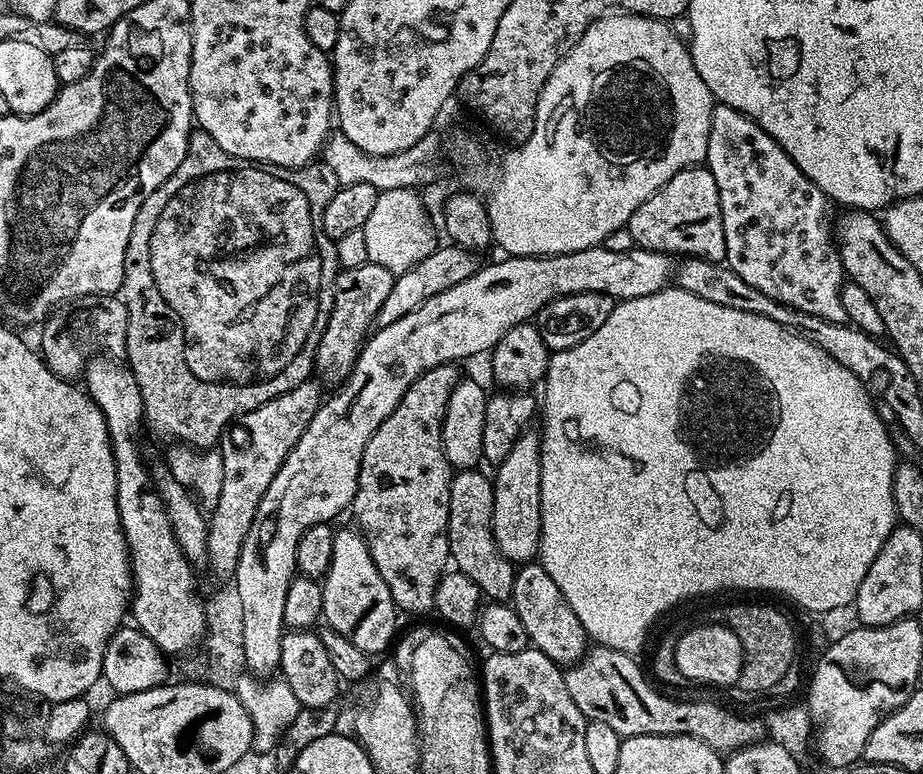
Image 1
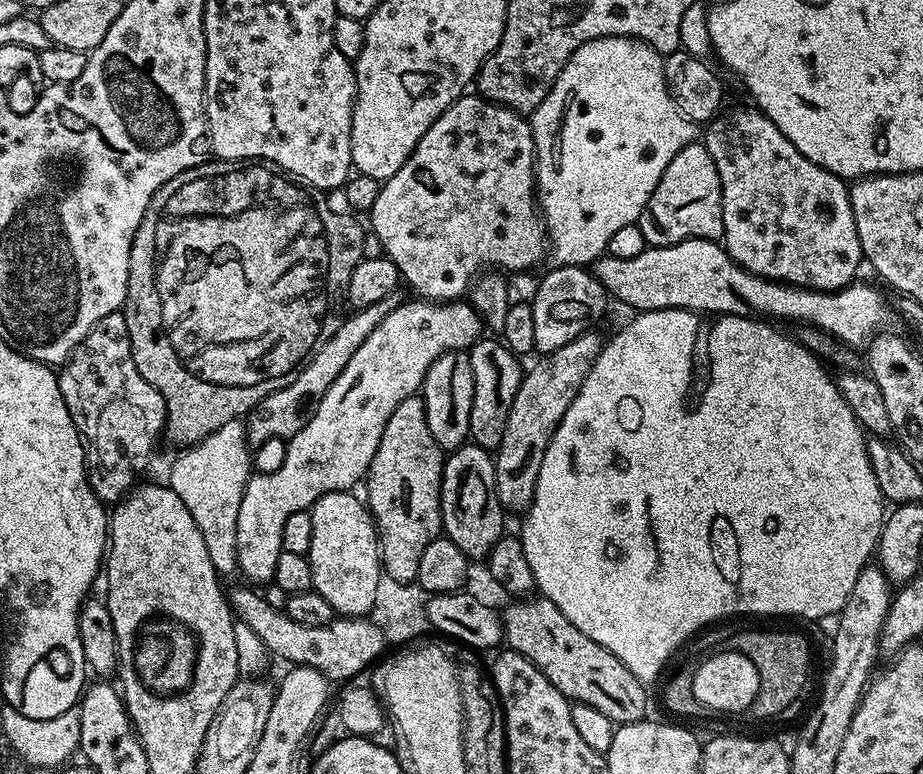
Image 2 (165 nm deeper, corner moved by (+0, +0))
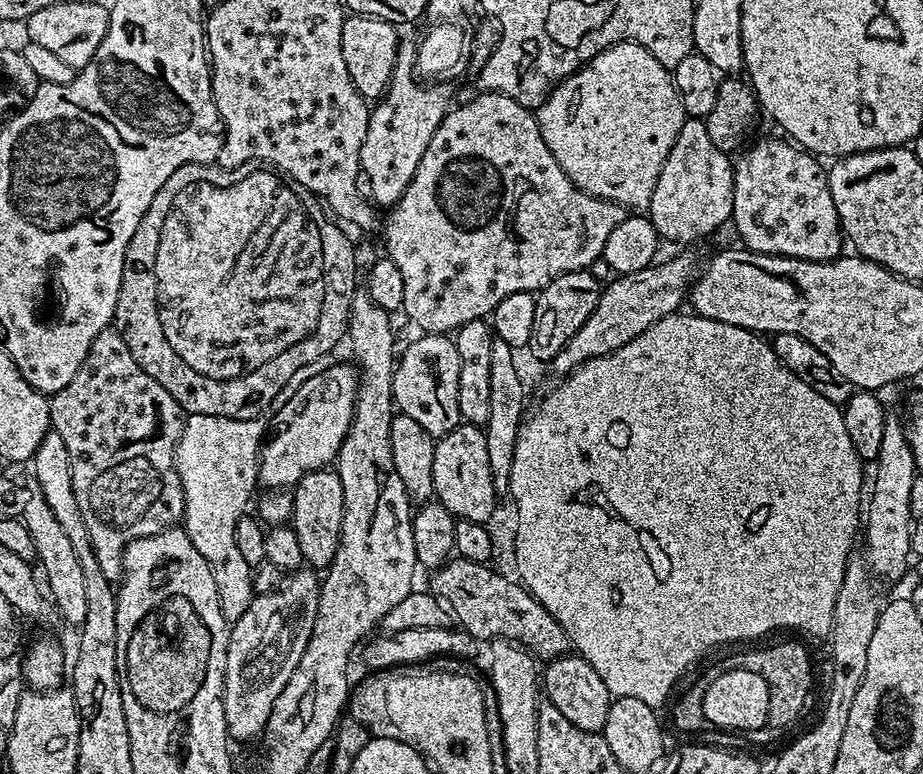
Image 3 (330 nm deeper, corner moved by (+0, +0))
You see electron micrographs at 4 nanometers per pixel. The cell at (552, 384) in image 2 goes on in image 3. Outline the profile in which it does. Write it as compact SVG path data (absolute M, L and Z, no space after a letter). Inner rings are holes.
M676 256L673 260L668 260L665 264L654 262L646 270L638 270L634 274L625 276L617 275L616 280L603 285L598 306L582 322L578 334L562 346L562 350L556 357L550 361L550 368L560 374L571 373L572 369L579 368L580 365L593 360L599 356L608 356L614 350L626 346L638 334L651 332L654 322L662 322L670 314L681 311L683 302L689 295L690 289L694 283L694 277L698 272L698 264L688 256Z

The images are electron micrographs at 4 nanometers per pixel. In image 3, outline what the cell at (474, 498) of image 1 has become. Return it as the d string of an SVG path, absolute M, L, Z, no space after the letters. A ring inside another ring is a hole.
M461 422L450 434L435 441L432 491L457 520L469 520L482 525L489 523L496 508L498 493L490 470L490 454L486 451L486 434L483 427Z

